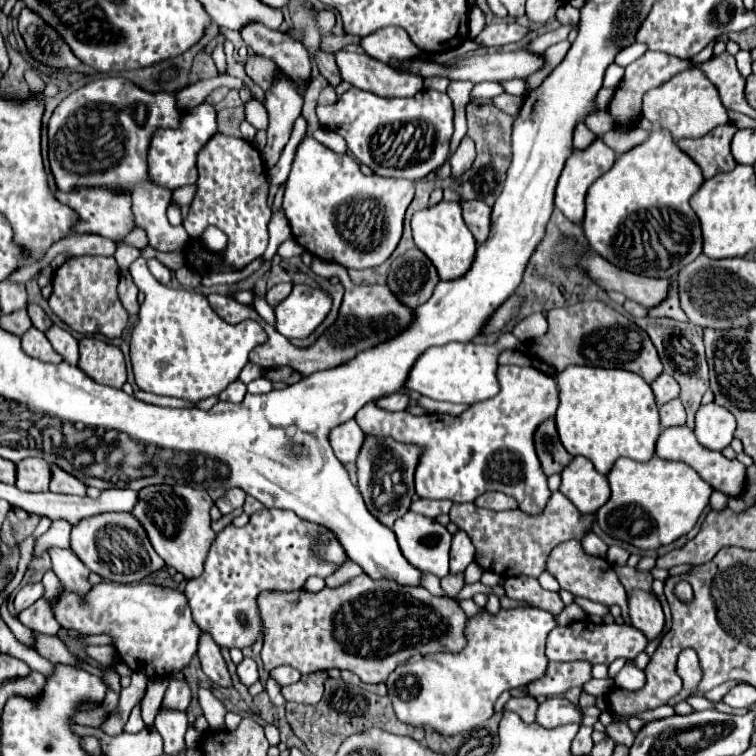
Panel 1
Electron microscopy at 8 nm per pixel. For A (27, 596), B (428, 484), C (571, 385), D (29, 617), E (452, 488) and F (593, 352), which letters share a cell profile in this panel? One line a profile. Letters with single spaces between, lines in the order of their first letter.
A
B E
C
D
F

